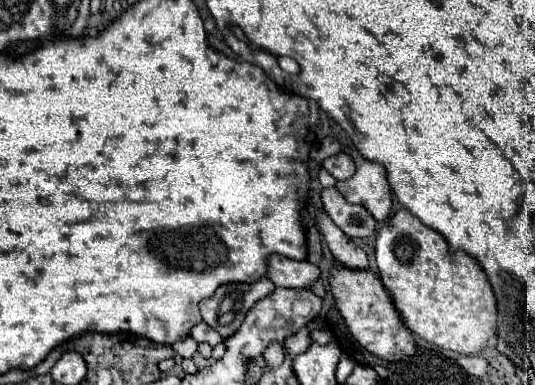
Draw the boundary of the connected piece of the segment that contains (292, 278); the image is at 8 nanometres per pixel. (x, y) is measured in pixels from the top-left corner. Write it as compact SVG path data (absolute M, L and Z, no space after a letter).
M272 253L266 261L266 275L278 287L308 287L312 281L320 277L320 269L308 261L294 261L284 255Z

